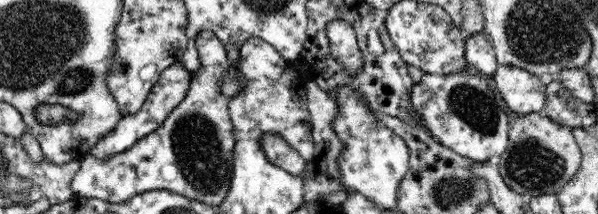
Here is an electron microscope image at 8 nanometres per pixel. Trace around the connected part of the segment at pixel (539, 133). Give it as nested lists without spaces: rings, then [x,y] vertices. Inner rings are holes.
[[[532,112],[511,119],[509,142],[500,155],[498,171],[511,190],[527,198],[557,195],[580,167],[582,152],[571,127],[560,125],[543,113]]]

